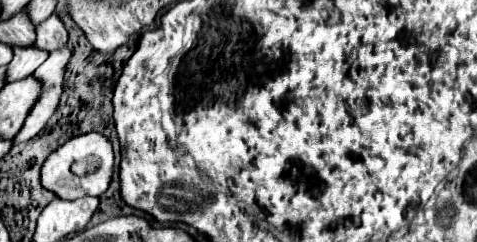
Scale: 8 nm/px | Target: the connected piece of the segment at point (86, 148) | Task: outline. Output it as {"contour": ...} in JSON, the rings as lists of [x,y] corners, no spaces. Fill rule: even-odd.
{"contour":[[[85,133],[79,137],[71,137],[67,143],[63,143],[59,149],[55,149],[43,163],[41,167],[41,185],[55,193],[59,199],[67,199],[67,201],[75,201],[81,199],[85,195],[93,195],[99,197],[101,193],[107,191],[109,181],[113,175],[113,149],[107,137],[99,135],[99,133]],[[73,163],[83,163],[85,173],[83,175],[75,175],[71,171]]]}

